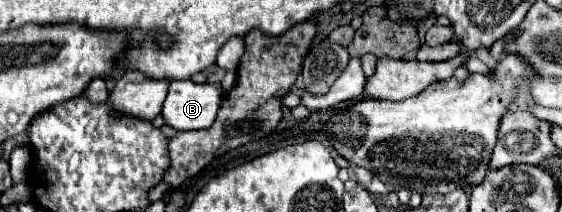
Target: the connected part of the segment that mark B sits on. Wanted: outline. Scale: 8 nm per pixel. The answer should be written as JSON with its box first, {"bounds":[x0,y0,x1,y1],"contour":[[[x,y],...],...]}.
{"bounds":[162,80,222,130],"contour":[[[172,80],[162,116],[166,118],[166,124],[176,130],[204,130],[210,128],[216,120],[218,108],[222,104],[222,92],[212,84],[196,84],[192,80]]]}

